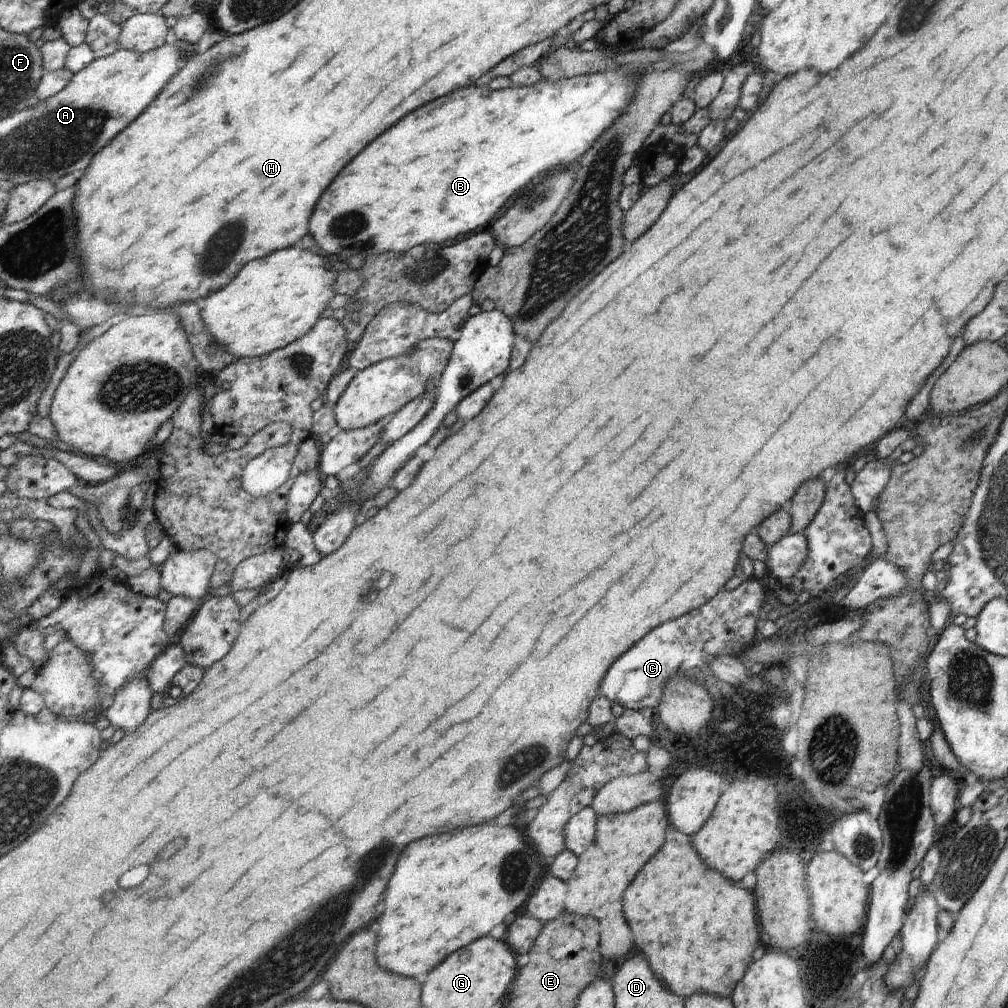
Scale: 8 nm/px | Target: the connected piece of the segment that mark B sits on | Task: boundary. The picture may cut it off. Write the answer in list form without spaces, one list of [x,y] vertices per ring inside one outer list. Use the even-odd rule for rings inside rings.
[[[631,65],[629,68],[620,66],[616,71],[581,75],[560,81],[544,79],[533,86],[513,85],[510,88],[498,91],[489,90],[487,86],[485,88],[471,86],[471,88],[455,90],[451,96],[439,98],[439,100],[411,112],[399,124],[395,124],[395,128],[389,128],[383,136],[379,136],[375,142],[371,142],[363,150],[363,154],[359,154],[355,160],[351,160],[351,164],[347,168],[343,168],[343,172],[335,178],[333,186],[327,188],[327,192],[321,196],[319,218],[317,218],[317,208],[315,208],[313,218],[311,218],[311,226],[309,226],[309,232],[317,242],[317,250],[324,254],[343,256],[343,258],[351,258],[357,254],[368,257],[369,255],[380,255],[387,251],[399,254],[407,252],[419,244],[443,244],[447,240],[455,240],[459,234],[469,234],[469,232],[475,232],[477,228],[485,228],[495,218],[495,214],[499,214],[503,204],[511,198],[511,192],[517,192],[521,186],[529,184],[529,180],[533,176],[537,176],[543,170],[553,168],[555,164],[571,164],[573,160],[582,158],[595,144],[595,141],[600,139],[604,132],[614,125],[615,120],[626,111],[628,104],[633,102],[632,96],[638,92],[636,76],[640,75],[641,69],[643,69],[641,65]]]

